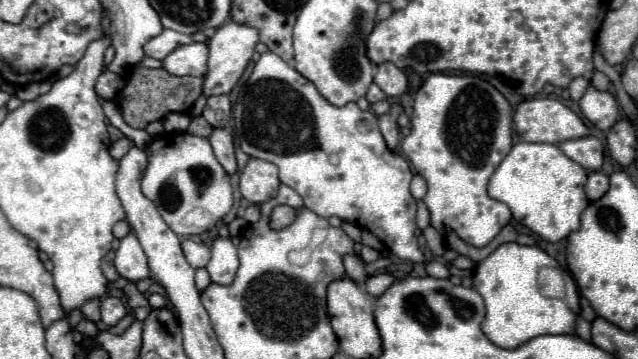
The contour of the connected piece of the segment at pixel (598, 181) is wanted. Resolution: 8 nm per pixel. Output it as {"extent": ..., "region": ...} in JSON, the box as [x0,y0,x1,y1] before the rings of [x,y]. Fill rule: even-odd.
{"extent":[586,171,608,201],"region":[[[594,171],[588,175],[588,183],[586,183],[586,197],[590,201],[600,199],[600,195],[604,195],[604,191],[608,191],[608,177],[600,171]]]}

